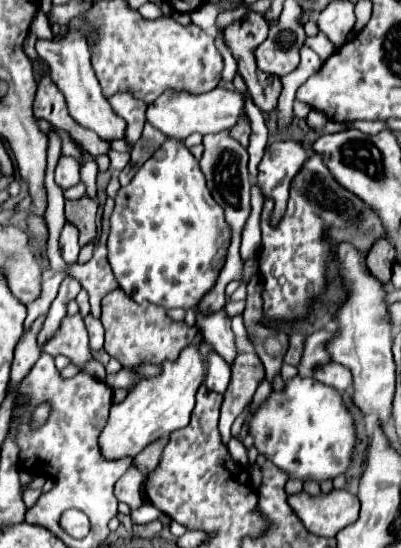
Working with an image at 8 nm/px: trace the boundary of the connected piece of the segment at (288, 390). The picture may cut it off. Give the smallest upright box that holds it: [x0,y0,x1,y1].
[250,376,354,482]

